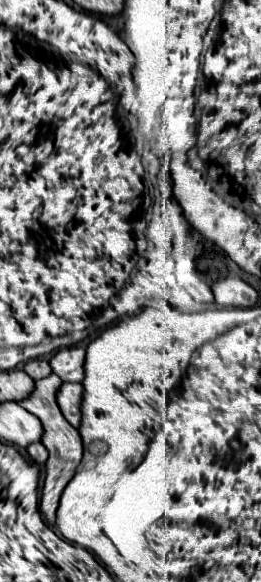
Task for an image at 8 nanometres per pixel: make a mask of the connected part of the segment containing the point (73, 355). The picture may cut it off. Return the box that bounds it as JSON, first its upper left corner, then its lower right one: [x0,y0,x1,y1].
[49,346,85,382]

